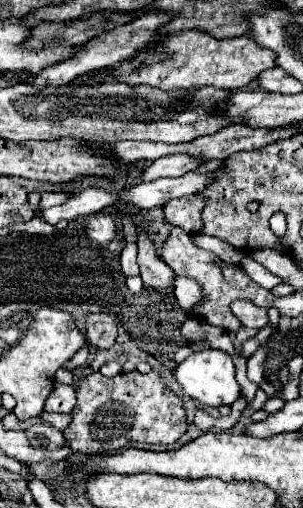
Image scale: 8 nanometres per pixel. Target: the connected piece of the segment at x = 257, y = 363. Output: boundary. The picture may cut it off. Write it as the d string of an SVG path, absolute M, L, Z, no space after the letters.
M264 343L252 356L247 359L247 371L249 372L250 380L251 378L262 378L261 380L263 380L263 363L266 359L267 352L267 345Z

